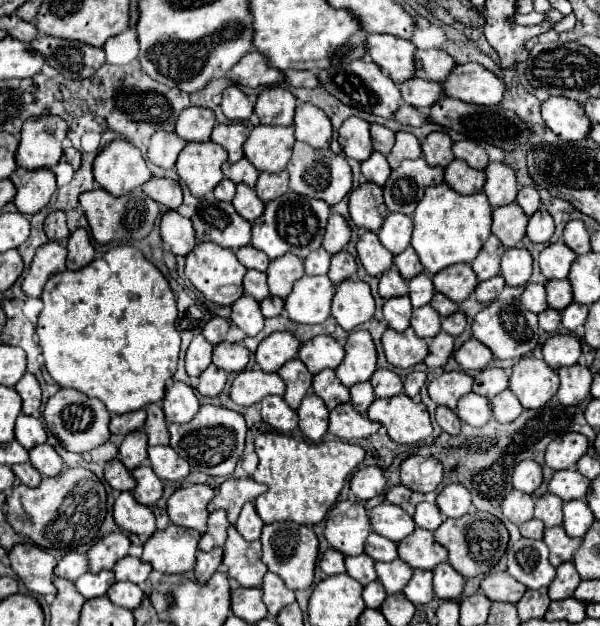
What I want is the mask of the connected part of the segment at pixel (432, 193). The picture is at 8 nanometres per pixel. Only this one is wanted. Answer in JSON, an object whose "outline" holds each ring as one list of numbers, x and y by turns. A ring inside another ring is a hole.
{"outline":[[445,182,427,188,423,200,417,204,413,214,415,230,411,246,415,248,421,264,429,274,437,274,439,270,459,264,473,262,479,254,481,246,491,234,491,206,483,192,463,196,449,188]]}

